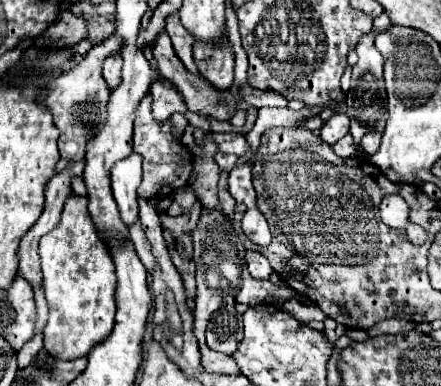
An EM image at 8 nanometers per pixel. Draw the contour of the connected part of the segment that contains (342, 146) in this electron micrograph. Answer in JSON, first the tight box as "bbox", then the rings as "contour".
{"bbox":[332,134,356,158],"contour":[[[350,134],[344,136],[342,140],[338,140],[332,148],[334,148],[334,152],[336,152],[340,158],[352,158],[352,156],[356,156],[356,148],[354,148],[354,144],[352,144],[352,136],[350,136]]]}

